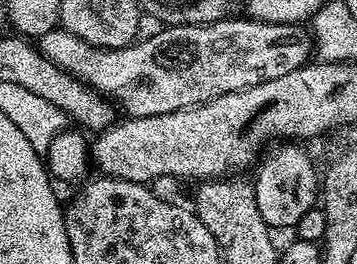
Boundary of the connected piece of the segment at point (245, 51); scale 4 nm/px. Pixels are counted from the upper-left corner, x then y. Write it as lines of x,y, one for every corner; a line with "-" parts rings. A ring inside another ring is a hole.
227,16
203,26
167,26
119,50
102,50
80,40
72,32
55,28
37,39
36,48
53,66
59,66
116,104
123,115
132,118
160,116
164,112
180,112
184,108
199,106
228,92
264,84
264,80
276,80
276,76
288,76
288,72
296,72
296,68
311,61
314,39
305,25
259,22
257,18
241,17

